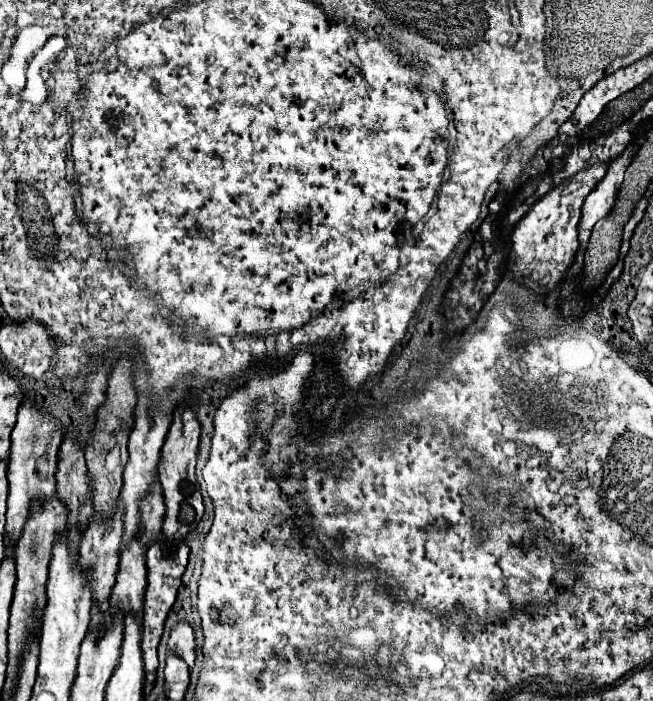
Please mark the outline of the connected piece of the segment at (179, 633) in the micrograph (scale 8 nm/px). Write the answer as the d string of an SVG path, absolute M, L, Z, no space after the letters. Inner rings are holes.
M179 621L171 629L169 651L175 653L175 655L179 655L181 659L185 659L185 663L189 667L195 665L195 635L193 635L193 627L189 623Z

